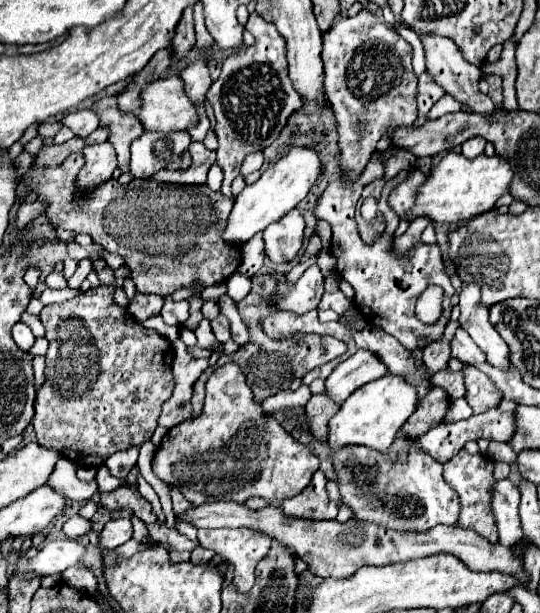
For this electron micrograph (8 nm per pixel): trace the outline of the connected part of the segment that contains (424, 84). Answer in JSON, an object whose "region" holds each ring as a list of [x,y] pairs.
{"region":[[[424,72],[420,78],[418,78],[418,94],[416,94],[416,100],[418,100],[418,116],[426,116],[428,110],[432,108],[432,104],[444,96],[444,88],[440,88],[430,76],[428,72]]]}

